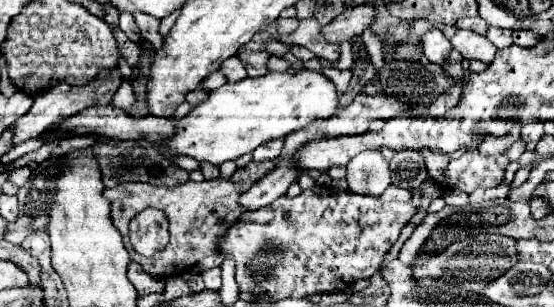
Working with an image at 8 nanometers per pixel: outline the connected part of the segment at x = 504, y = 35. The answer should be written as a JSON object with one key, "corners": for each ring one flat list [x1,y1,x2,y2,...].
{"corners":[[493,28,493,30,487,30,487,38,497,46,497,48,503,48,503,46,511,46,513,44,513,30]]}

